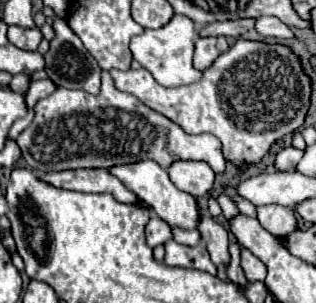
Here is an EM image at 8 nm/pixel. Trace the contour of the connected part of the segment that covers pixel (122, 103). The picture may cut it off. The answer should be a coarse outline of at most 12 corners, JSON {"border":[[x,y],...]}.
{"border":[[102,76],[56,88],[16,142],[40,174],[154,160],[226,170],[186,134]]}

